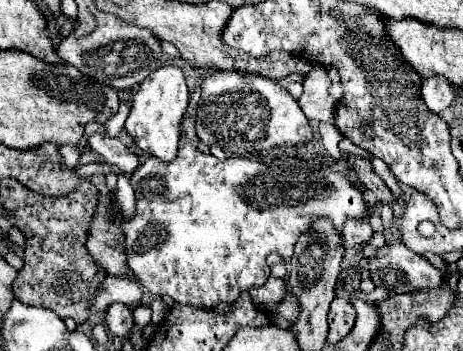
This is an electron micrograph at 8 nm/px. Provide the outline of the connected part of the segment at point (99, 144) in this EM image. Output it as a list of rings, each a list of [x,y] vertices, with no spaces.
[[[92,134],[88,144],[92,146],[92,150],[96,150],[108,164],[116,166],[122,170],[122,174],[132,176],[136,166],[138,166],[138,156],[134,152],[130,152],[118,138],[108,138],[102,134]]]

